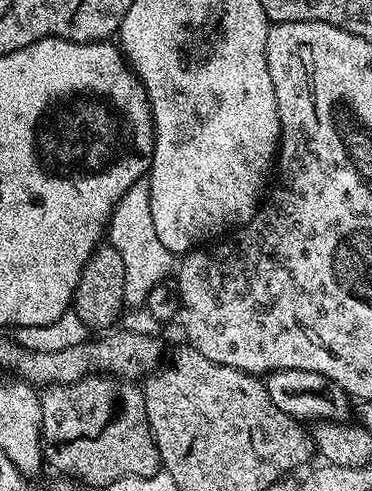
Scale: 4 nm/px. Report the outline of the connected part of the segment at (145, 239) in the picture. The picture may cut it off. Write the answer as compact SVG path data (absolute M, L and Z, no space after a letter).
M147 178L136 181L116 203L109 219L108 241L112 247L118 249L125 266L126 284L123 289L125 304L130 307L143 306L154 285L163 282L169 276L167 273L171 265L172 268L174 265L172 253L160 241L154 228Z

